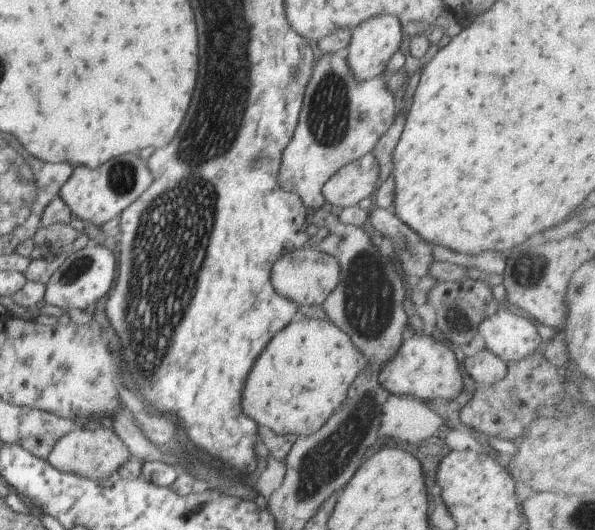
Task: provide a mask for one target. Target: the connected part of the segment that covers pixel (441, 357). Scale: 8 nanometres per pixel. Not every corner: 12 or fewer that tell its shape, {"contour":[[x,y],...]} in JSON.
{"contour":[[404,339],[378,374],[387,393],[452,401],[464,386],[454,352]]}

